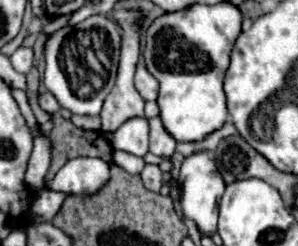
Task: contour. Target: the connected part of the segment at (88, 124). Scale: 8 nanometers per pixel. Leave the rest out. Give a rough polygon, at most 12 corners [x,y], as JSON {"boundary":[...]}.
{"boundary":[[72,116],[84,130],[101,130],[100,116]]}

